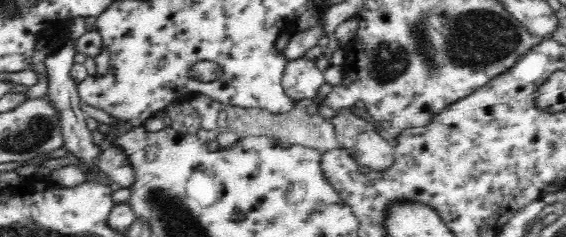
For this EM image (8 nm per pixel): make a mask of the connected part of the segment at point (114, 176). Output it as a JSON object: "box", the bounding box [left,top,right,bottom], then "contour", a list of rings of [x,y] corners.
{"box":[97,145,135,188],"contour":[[[105,145],[101,154],[97,156],[97,165],[103,174],[122,188],[128,188],[135,182],[135,171],[131,161],[127,159],[125,151],[115,145]]]}

